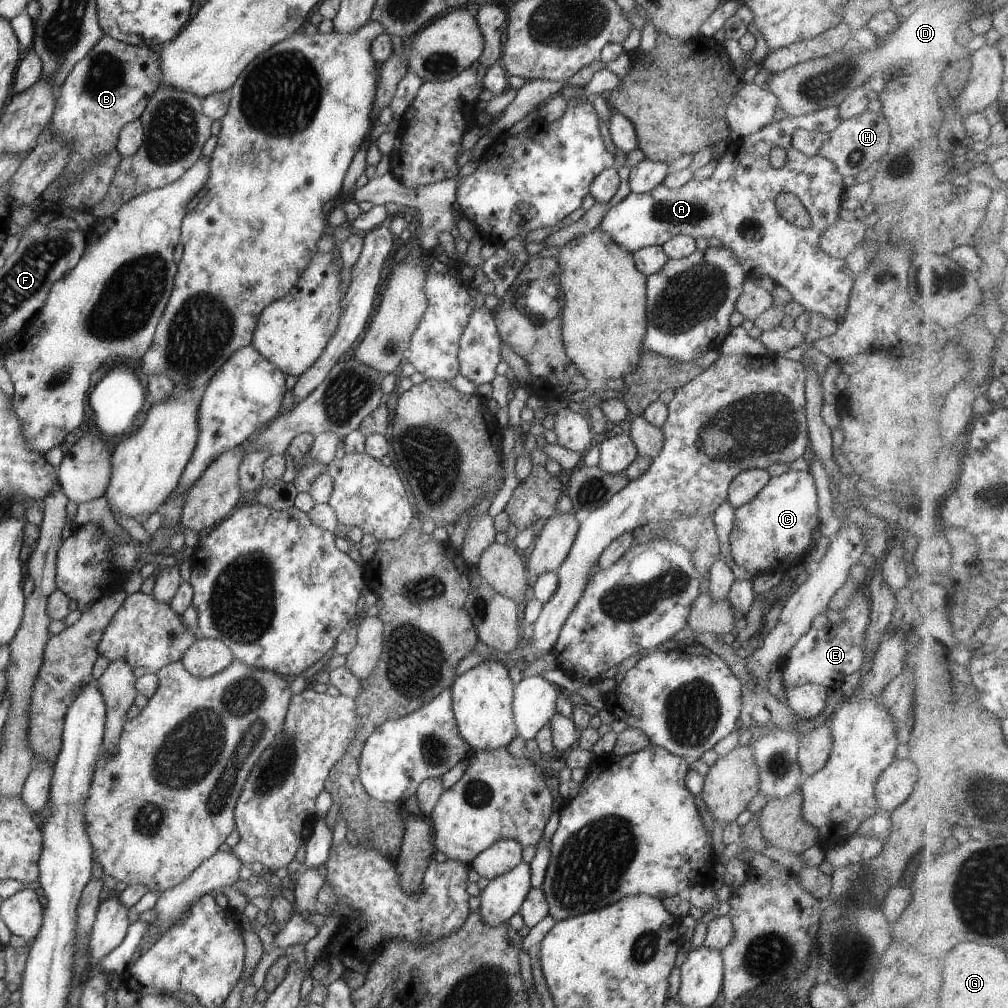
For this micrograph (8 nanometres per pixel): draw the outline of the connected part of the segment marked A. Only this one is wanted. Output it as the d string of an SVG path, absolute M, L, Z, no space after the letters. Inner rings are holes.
M837 106L815 110L815 112L803 116L784 117L779 121L768 123L761 130L745 138L737 139L731 145L726 146L725 152L717 161L713 174L705 180L692 178L681 188L676 189L659 184L659 186L641 194L631 191L618 204L607 210L598 224L599 230L604 232L613 244L621 246L628 253L646 246L661 246L675 235L691 236L693 240L701 238L701 236L706 239L717 238L720 246L729 248L735 254L746 277L754 280L759 276L768 276L777 285L783 286L789 292L791 300L801 304L805 311L821 314L829 320L839 321L847 310L849 291L854 280L851 270L845 266L842 259L827 256L817 246L817 238L829 224L839 220L838 212L841 208L840 202L844 191L841 182L842 176L827 158L807 156L797 152L791 146L791 137L796 131L828 133L833 132L839 124L841 124L841 118L837 116ZM775 148L785 152L783 166L777 169L772 168L769 164L770 151ZM781 193L793 194L799 200L810 219L810 222L807 222L807 227L793 225L777 214L775 205L779 200L776 197Z

